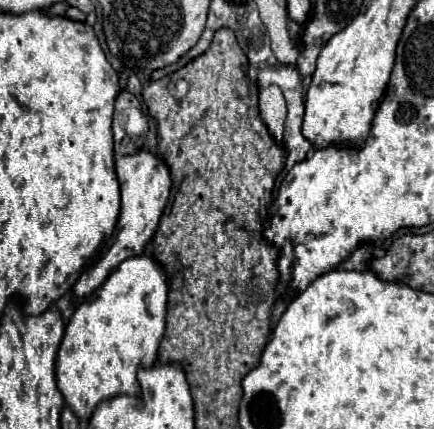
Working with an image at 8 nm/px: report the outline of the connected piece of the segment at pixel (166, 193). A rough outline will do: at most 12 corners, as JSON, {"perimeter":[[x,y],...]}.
{"perimeter":[[142,149],[116,157],[122,207],[108,253],[72,287],[90,297],[144,255],[170,197],[170,171]]}

